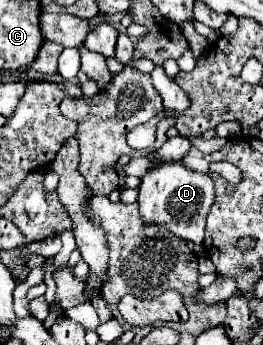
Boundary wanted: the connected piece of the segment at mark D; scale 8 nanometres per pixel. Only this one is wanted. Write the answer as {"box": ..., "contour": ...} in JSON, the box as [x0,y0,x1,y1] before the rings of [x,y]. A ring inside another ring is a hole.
{"box":[137,162,215,244],"contour":[[[167,162],[141,178],[137,202],[139,202],[139,214],[145,224],[157,224],[183,240],[201,244],[205,218],[209,214],[213,198],[215,198],[215,188],[209,176],[187,170],[183,162]]]}

